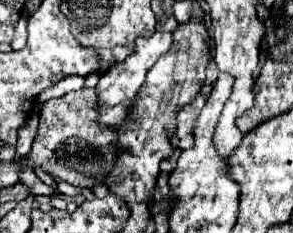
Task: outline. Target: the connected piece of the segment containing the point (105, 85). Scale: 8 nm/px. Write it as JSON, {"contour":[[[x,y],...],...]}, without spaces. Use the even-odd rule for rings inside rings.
{"contour":[[[153,32],[153,36],[149,36],[149,38],[137,38],[135,52],[129,54],[123,62],[119,62],[119,66],[109,68],[109,72],[101,76],[101,80],[97,84],[97,96],[99,96],[99,106],[101,106],[101,124],[113,126],[113,124],[121,124],[127,118],[127,114],[133,108],[133,98],[137,96],[137,92],[141,90],[141,86],[145,82],[147,70],[161,56],[165,56],[171,50],[171,46],[173,46],[171,32]]]}

